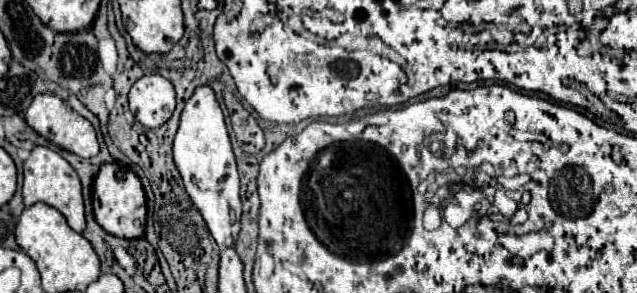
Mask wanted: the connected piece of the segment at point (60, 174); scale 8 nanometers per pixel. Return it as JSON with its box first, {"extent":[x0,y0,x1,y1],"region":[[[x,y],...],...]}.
{"extent":[23,147,85,233],"region":[[[35,147],[23,165],[23,201],[25,201],[25,207],[31,207],[39,201],[47,203],[65,215],[71,229],[79,233],[85,229],[85,207],[83,207],[83,195],[81,195],[81,181],[75,169],[59,153],[55,153],[49,147]]]}

